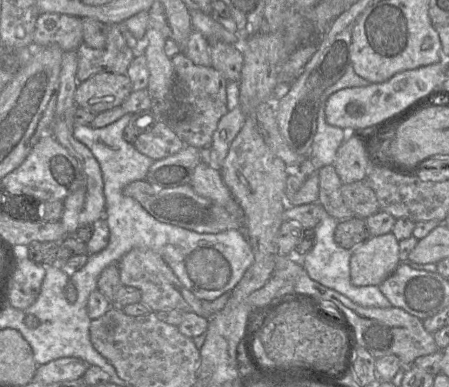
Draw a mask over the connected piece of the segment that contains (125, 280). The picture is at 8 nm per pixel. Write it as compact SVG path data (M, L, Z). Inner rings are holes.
M141 248L132 249L122 256L117 267L122 285L139 289L140 303L145 304L151 312L175 309L183 313L192 312L208 319L213 316L202 308L201 301L182 285L171 268L155 252Z

